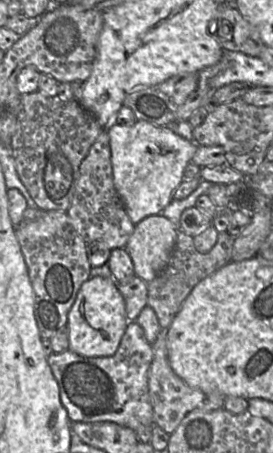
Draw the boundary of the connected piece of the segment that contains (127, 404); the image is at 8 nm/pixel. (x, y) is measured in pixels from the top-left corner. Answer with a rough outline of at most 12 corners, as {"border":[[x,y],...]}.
{"border":[[127,324],[113,356],[47,357],[72,423],[155,424],[152,345]]}

